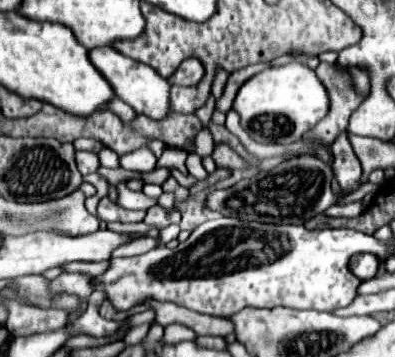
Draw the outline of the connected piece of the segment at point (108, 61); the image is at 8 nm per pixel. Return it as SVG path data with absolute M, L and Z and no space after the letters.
M111 46L89 50L89 54L91 54L91 62L95 62L95 68L99 68L101 74L105 74L105 78L111 84L111 88L115 90L115 94L123 102L133 106L133 110L137 114L145 114L145 116L149 116L153 120L163 120L163 118L167 118L171 114L171 100L169 100L171 84L169 84L169 80L159 76L151 66L141 64L137 60L131 60L131 58L119 54Z

